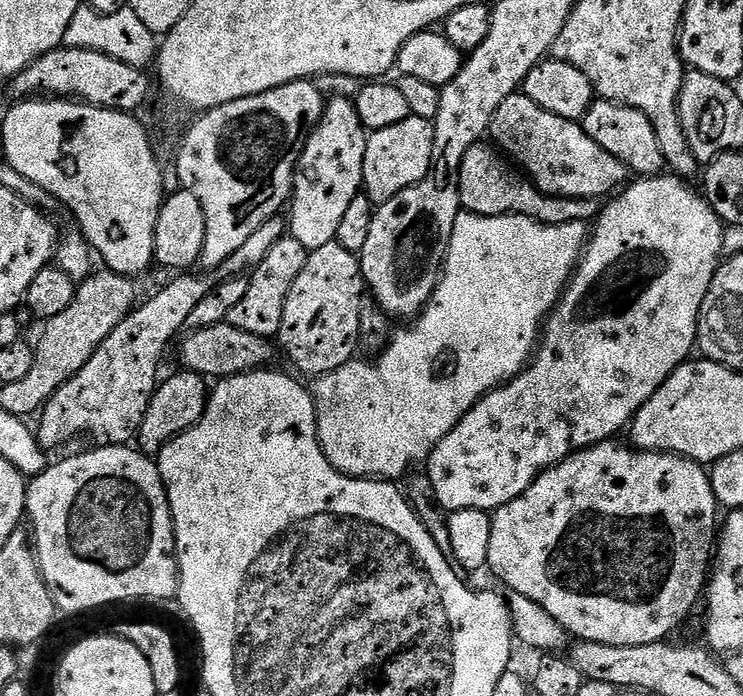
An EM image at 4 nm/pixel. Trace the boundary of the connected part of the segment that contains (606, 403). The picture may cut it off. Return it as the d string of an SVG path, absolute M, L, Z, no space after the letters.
M675 174L636 178L619 195L607 201L602 215L595 221L594 231L591 233L571 280L568 281L568 287L564 289L564 295L560 297L555 309L549 312L547 320L542 325L542 343L535 349L530 366L508 383L484 395L460 419L458 426L454 426L454 430L450 430L450 434L446 434L446 438L442 438L442 442L438 442L436 449L429 454L426 461L428 480L432 483L432 492L436 495L437 502L444 507L445 513L458 510L482 510L491 513L506 502L518 498L546 469L562 463L573 452L581 452L584 448L589 448L591 444L600 444L603 440L613 439L617 435L615 432L620 432L623 428L625 431L638 414L640 407L650 398L654 398L662 382L666 382L670 374L678 370L678 366L688 363L698 344L696 335L702 302L706 302L706 290L710 290L710 282L714 282L716 269L720 267L722 257L725 255L724 234L726 231L724 221L718 218L718 214L708 205L708 201L697 189L695 192L688 184L691 183L687 179Z

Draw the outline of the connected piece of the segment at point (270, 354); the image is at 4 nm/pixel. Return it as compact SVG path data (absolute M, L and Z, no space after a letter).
M227 322L189 331L179 344L180 360L184 363L181 365L187 371L197 372L205 378L216 376L217 381L226 380L229 376L241 376L247 372L267 369L271 365L268 363L275 358L277 352L269 337L246 334L246 330L238 330L238 326Z

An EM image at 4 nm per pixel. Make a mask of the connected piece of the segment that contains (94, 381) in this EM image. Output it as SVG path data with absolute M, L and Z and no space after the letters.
M277 214L258 226L258 230L254 230L254 234L250 234L250 238L241 248L234 250L234 254L230 254L222 266L204 274L208 276L177 275L180 276L177 280L170 281L161 292L154 293L145 304L143 301L122 322L118 322L102 346L94 350L90 362L86 362L86 366L82 366L74 378L66 381L39 413L38 439L42 447L45 450L60 448L75 436L84 436L87 432L92 432L96 442L105 445L131 445L139 437L142 418L146 418L146 410L152 395L156 393L162 376L160 363L164 360L168 343L172 339L175 341L185 331L190 314L194 314L194 306L198 306L198 302L202 302L202 298L206 298L215 285L251 273L262 258L270 254L274 242L286 235L286 220L282 217Z

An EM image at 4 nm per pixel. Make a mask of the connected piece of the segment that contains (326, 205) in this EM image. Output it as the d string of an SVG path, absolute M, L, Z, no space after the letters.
M336 96L324 105L324 117L310 134L292 180L290 234L307 248L321 248L333 243L338 225L350 202L361 195L364 186L364 159L369 133L358 118L351 99Z

